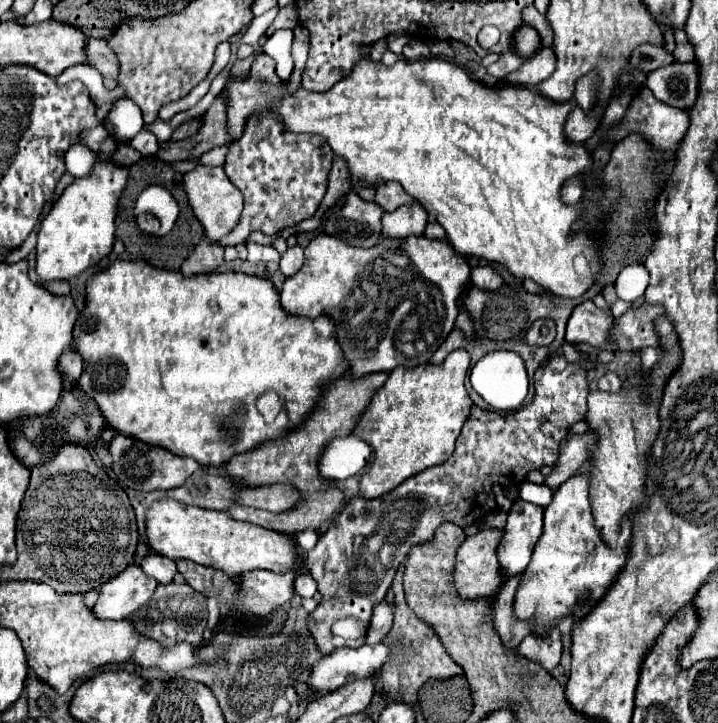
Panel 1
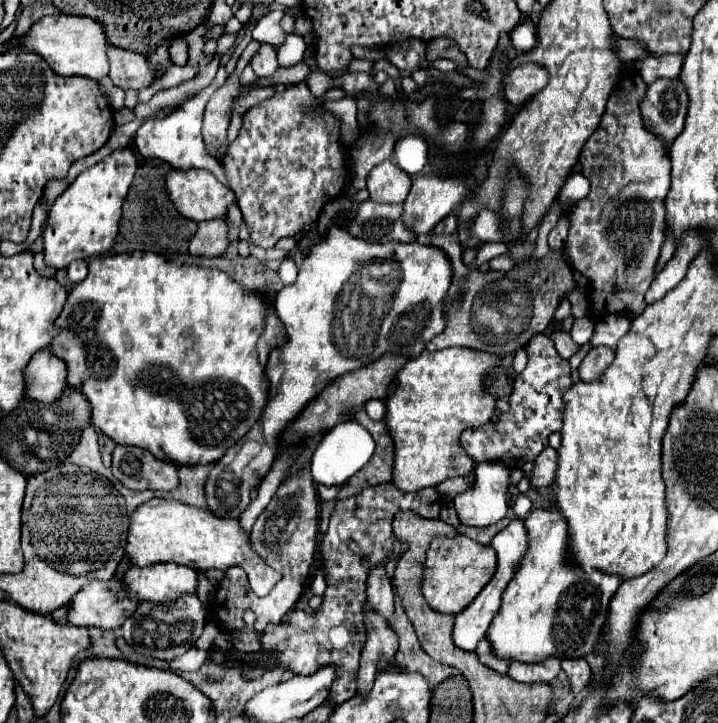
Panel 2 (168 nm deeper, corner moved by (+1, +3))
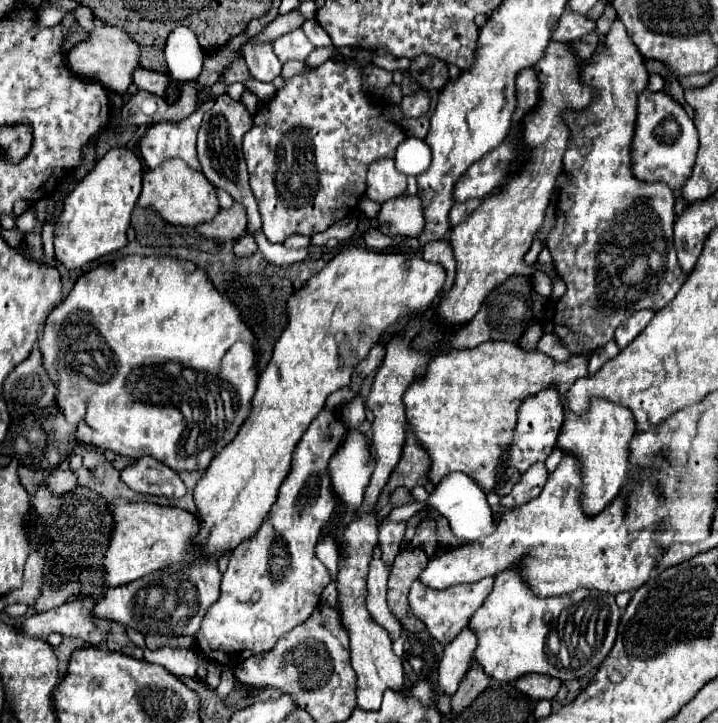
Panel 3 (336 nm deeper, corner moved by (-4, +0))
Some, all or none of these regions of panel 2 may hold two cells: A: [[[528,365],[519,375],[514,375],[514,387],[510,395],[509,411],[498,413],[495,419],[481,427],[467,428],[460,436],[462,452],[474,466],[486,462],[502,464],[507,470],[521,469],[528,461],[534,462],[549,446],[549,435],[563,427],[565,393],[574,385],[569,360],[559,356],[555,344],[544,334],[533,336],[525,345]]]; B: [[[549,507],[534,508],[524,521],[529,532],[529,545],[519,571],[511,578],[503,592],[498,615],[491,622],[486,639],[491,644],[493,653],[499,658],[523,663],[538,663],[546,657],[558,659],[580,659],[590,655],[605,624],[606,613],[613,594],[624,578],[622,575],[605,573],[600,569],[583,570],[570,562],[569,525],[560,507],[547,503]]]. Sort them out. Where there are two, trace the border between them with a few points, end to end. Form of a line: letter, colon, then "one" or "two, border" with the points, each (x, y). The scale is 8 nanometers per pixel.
A: one
B: one

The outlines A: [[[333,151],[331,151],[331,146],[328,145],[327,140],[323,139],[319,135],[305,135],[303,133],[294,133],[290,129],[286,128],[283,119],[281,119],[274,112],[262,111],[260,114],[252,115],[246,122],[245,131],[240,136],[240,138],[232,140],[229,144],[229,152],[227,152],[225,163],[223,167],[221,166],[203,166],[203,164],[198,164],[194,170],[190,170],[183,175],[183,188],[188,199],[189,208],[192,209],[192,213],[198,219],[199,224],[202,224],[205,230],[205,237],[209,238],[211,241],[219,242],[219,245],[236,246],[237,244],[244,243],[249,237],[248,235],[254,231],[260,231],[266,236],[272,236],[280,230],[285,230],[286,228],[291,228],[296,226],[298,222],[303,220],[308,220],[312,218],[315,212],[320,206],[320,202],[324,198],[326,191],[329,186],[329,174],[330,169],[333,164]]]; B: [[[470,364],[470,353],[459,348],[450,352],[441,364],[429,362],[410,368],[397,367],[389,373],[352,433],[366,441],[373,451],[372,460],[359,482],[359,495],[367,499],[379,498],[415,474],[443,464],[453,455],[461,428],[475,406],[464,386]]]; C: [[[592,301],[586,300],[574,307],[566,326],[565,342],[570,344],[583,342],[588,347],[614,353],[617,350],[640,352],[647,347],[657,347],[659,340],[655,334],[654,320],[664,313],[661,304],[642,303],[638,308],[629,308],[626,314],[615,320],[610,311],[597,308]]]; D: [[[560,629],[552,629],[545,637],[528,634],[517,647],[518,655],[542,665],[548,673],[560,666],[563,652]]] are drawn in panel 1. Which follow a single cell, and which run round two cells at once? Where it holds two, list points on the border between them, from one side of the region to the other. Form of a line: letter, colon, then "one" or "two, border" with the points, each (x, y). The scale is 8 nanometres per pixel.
A: two, border (223, 166), (227, 177), (242, 191), (242, 210), (233, 229), (219, 241)
B: one
C: two, border (615, 320), (612, 336), (613, 342), (618, 349)
D: one

